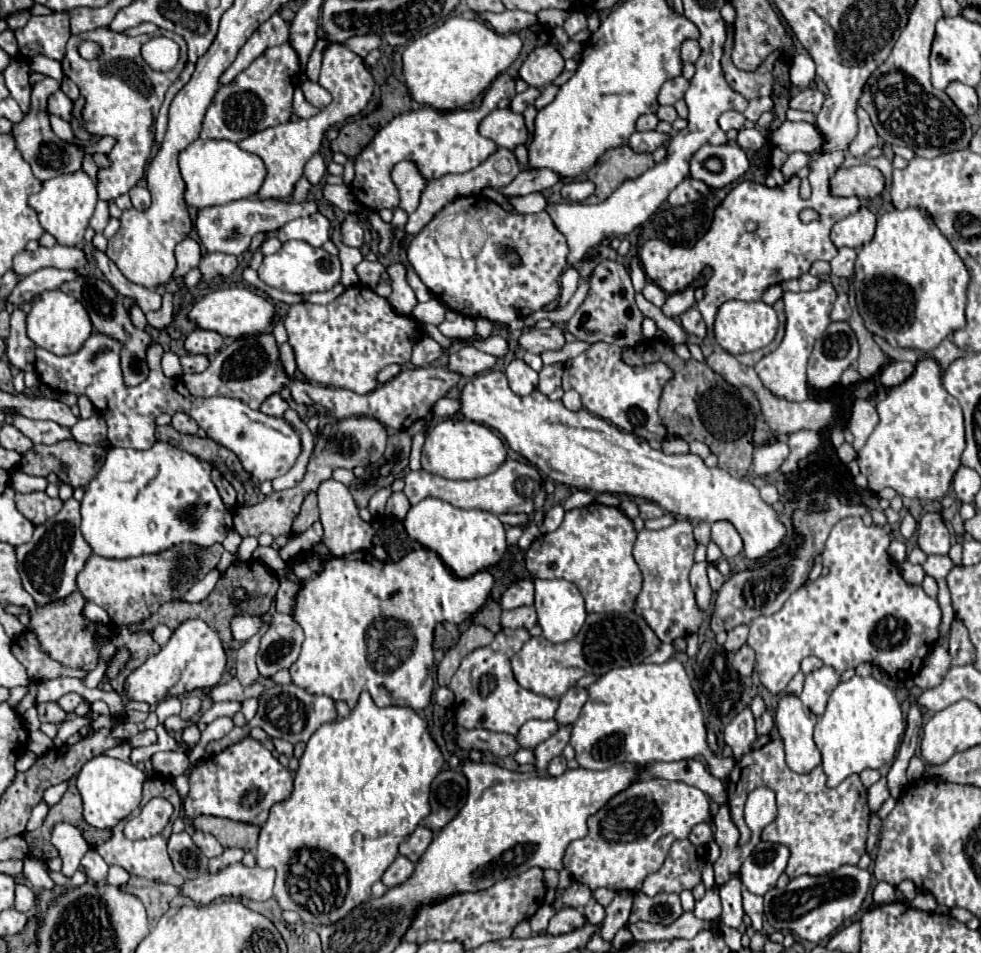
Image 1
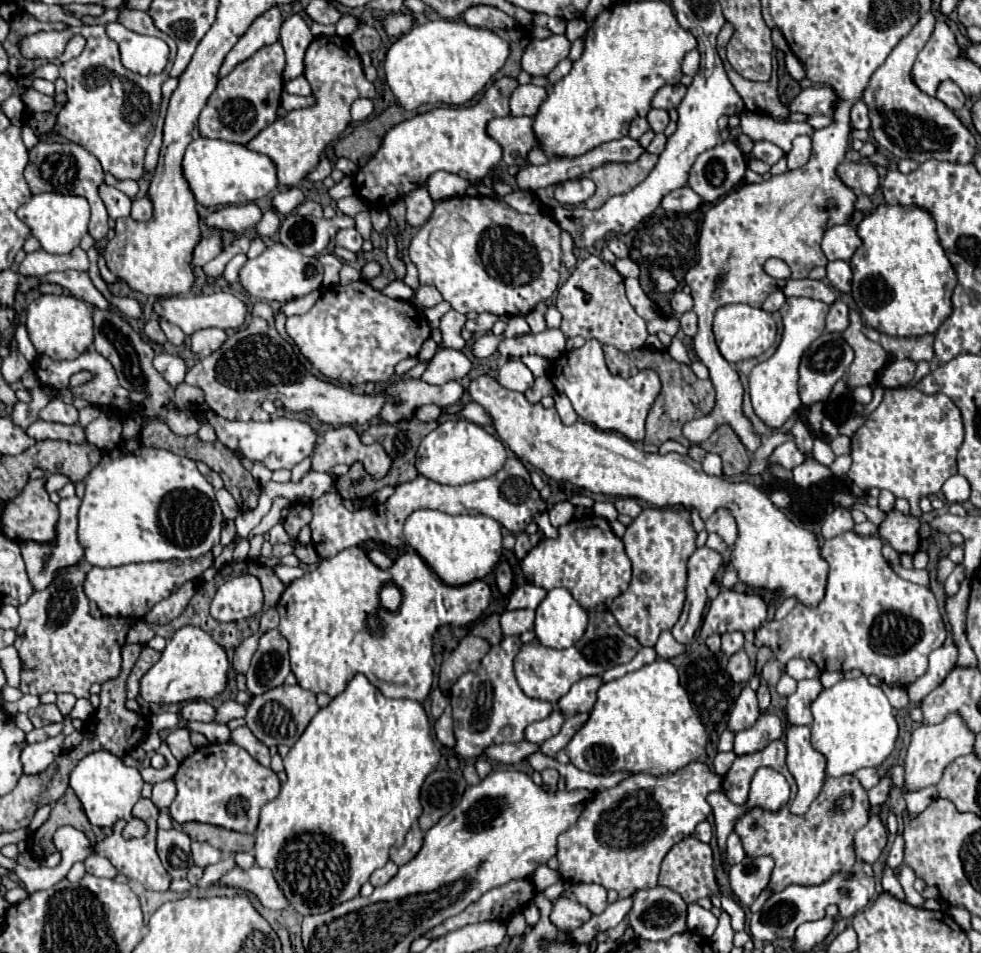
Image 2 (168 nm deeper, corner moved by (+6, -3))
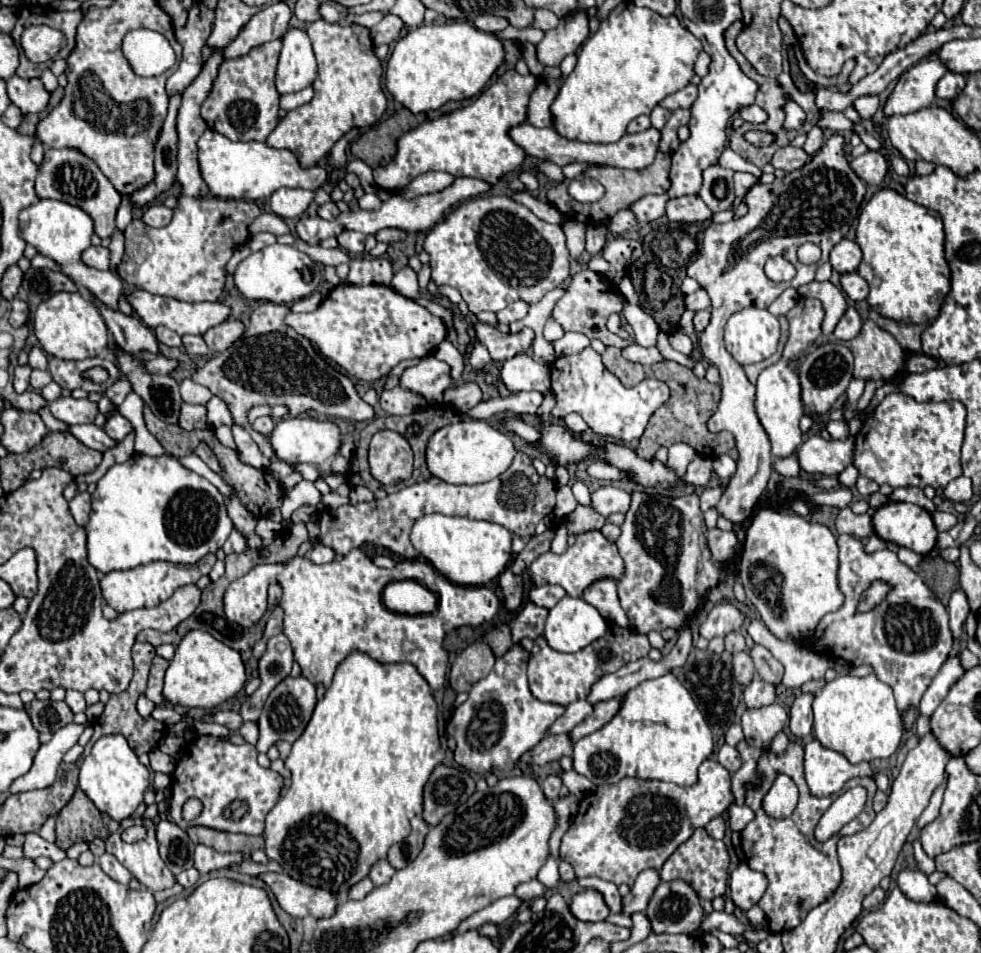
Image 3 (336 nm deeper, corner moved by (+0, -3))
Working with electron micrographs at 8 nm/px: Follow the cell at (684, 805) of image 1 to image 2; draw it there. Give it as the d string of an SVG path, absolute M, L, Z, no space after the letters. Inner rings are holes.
M693 761L677 773L671 775L647 775L633 773L611 789L597 793L591 801L585 803L575 825L561 833L557 839L557 859L559 873L569 883L599 883L605 889L615 889L619 897L629 897L639 889L651 889L657 885L659 865L667 851L691 835L695 827L705 821L711 813L711 805L707 803L707 795L713 791L721 791L721 775L711 771L701 761Z

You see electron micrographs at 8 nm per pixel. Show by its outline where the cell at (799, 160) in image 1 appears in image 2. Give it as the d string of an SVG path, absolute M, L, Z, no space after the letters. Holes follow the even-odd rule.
M803 135L803 137L797 137L793 141L793 149L789 151L787 155L787 165L789 169L797 169L797 167L803 167L807 163L811 155L811 137Z

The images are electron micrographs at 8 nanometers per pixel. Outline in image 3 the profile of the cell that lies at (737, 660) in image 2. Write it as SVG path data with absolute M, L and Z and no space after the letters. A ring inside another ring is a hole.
M747 651L735 653L733 655L733 675L741 685L749 685L753 675L755 675L755 667L753 667L753 659L749 657Z

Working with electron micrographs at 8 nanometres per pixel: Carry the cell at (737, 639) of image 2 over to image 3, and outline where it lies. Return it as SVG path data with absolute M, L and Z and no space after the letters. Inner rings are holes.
M729 633L725 637L725 649L729 653L739 653L745 649L745 637L741 633Z

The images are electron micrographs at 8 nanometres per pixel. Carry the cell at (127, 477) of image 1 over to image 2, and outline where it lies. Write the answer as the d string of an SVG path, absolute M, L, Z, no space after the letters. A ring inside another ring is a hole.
M115 447L113 451L107 451L103 455L103 459L99 461L99 465L85 477L85 495L83 495L83 503L79 507L79 543L85 549L85 559L87 563L95 565L95 567L119 567L119 565L127 565L127 563L139 563L139 561L169 561L169 559L197 559L199 555L211 551L217 543L219 543L219 533L221 527L225 523L225 517L215 501L215 489L213 485L199 473L195 461L187 459L187 457L179 457L171 451L165 449L147 449L147 447L139 447L135 451L127 451L123 447Z

